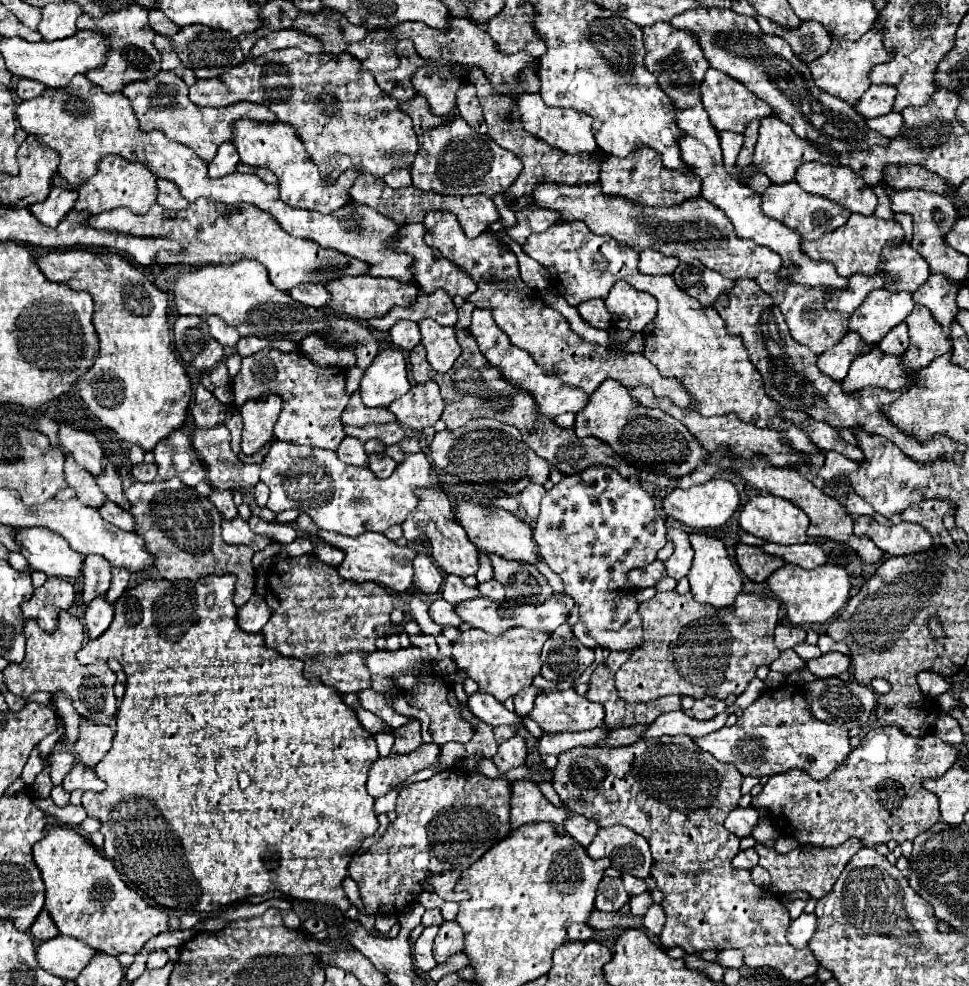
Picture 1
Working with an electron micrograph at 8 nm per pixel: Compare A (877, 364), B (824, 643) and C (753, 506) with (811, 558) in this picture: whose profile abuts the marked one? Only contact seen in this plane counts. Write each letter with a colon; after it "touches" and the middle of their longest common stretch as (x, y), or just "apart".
A: apart
B: apart
C: touches (785, 544)

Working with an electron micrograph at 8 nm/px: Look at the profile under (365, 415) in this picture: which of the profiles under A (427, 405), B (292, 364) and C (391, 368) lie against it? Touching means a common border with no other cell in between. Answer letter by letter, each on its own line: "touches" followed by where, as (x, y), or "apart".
A: touches (391, 413)
B: touches (343, 410)
C: touches (368, 405)

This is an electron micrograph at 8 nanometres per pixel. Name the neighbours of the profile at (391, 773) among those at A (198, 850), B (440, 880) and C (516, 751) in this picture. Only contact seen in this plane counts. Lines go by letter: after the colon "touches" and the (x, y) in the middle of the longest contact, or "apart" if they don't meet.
A: touches (366, 780)
B: apart
C: apart

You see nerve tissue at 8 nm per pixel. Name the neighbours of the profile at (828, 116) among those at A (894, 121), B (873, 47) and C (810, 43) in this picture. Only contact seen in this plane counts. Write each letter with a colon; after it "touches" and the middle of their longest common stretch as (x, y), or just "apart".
A: touches (875, 130)
B: touches (826, 91)
C: touches (782, 38)

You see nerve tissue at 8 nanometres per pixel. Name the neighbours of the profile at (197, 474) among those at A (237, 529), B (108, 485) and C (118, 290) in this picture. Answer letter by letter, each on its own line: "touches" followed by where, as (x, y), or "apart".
A: apart
B: apart
C: touches (165, 438)

